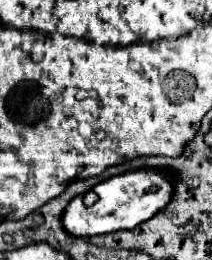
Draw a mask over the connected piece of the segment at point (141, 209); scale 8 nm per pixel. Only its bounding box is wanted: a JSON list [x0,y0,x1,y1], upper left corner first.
[62,170,174,238]

